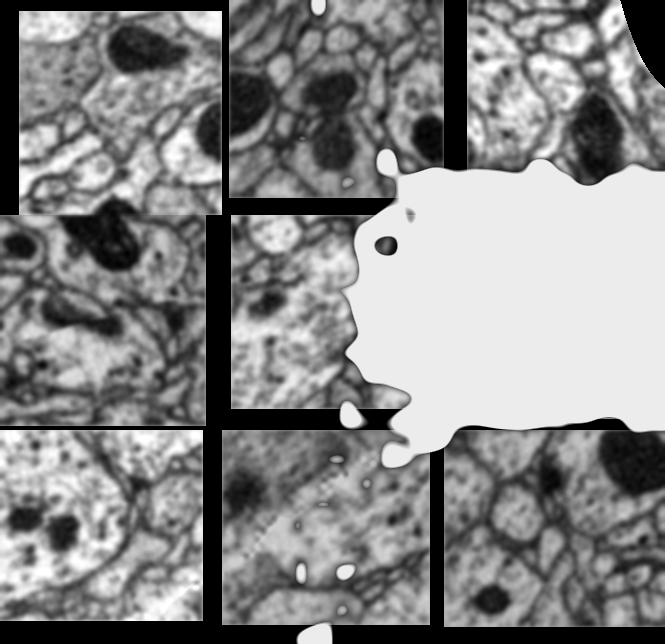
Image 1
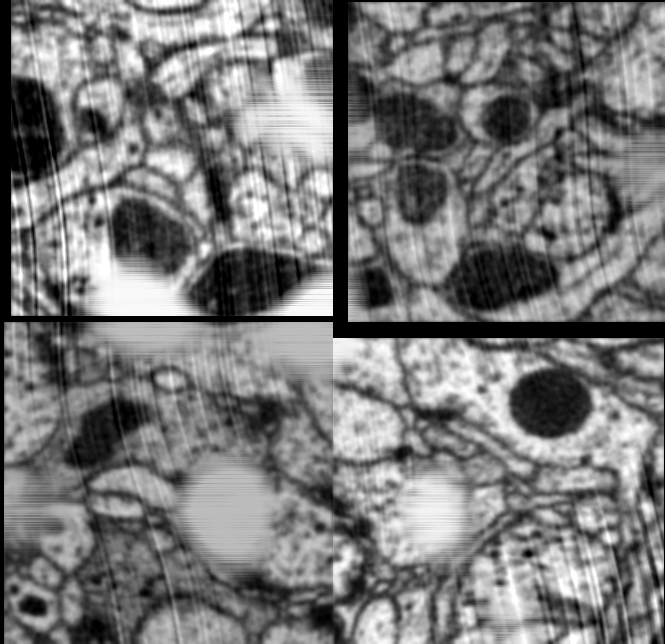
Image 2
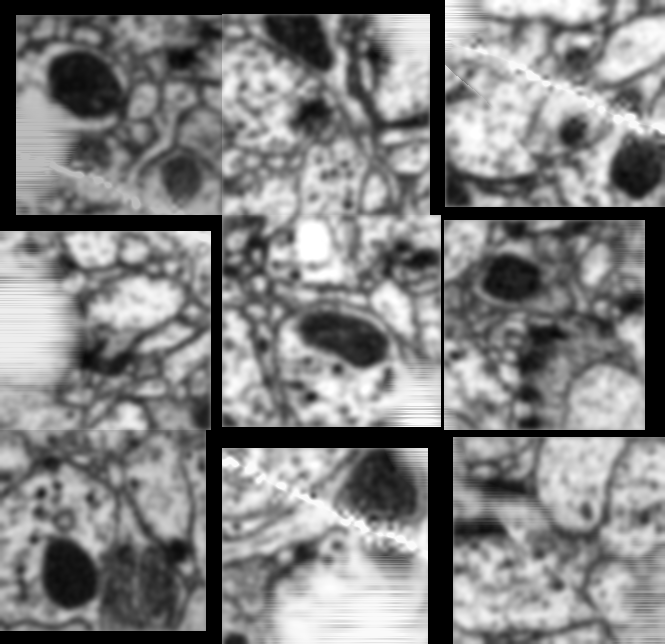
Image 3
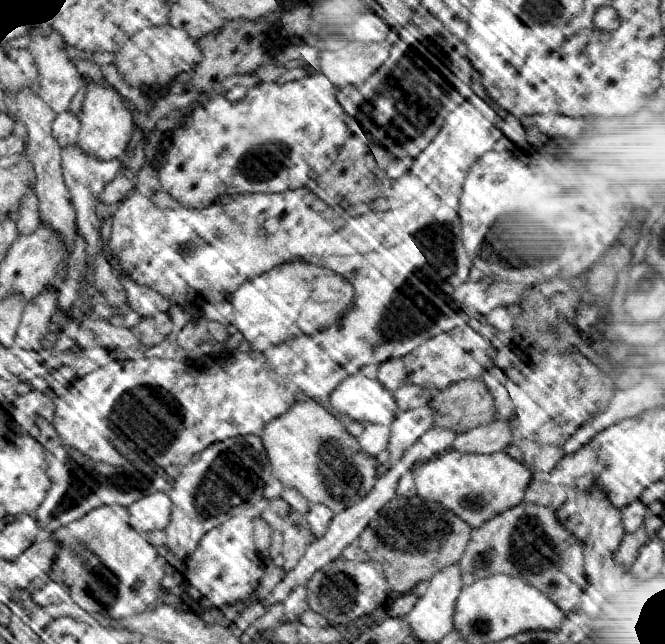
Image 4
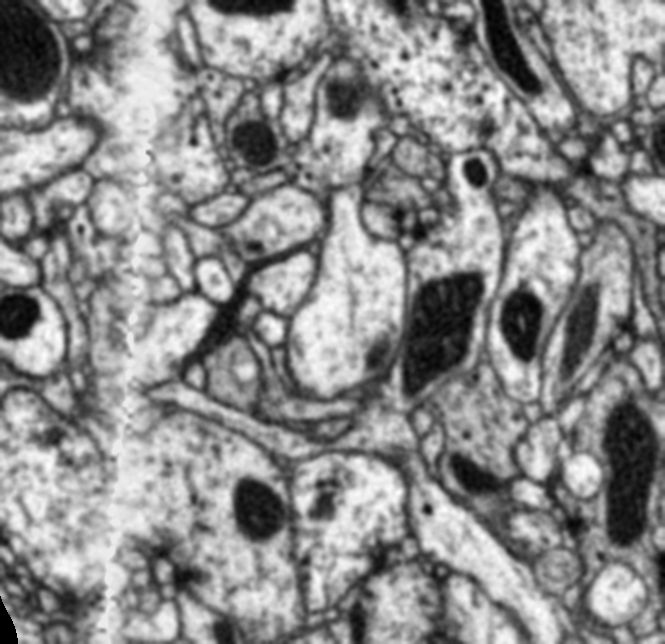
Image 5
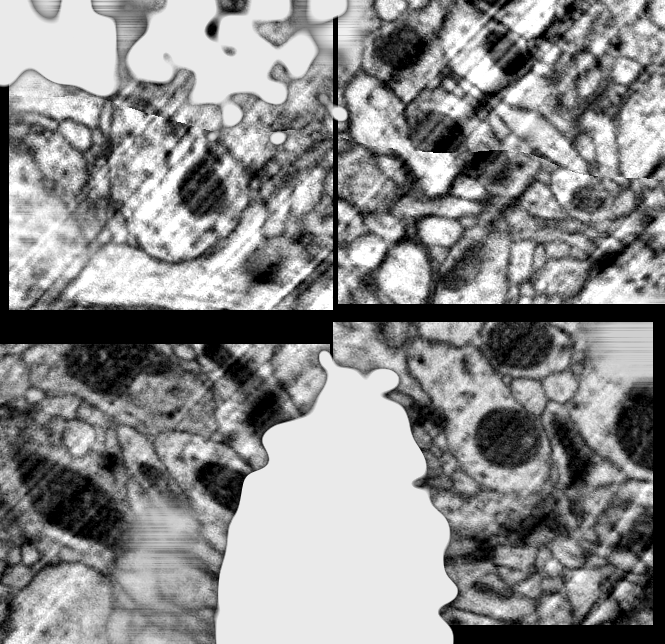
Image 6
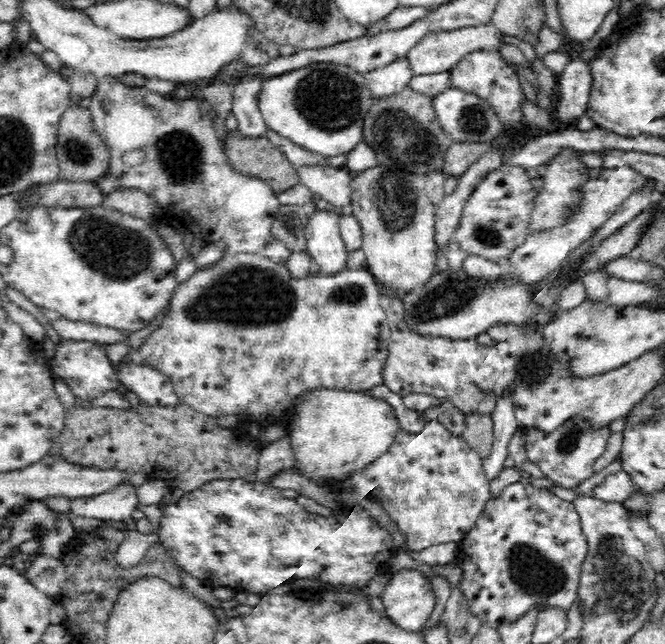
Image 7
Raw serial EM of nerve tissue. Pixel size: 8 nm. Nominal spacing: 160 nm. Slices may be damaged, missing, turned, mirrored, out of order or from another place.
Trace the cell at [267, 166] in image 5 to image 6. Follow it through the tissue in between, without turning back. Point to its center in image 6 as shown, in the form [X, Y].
[518, 344]

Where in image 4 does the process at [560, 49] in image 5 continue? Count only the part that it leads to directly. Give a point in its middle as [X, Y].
[0, 183]

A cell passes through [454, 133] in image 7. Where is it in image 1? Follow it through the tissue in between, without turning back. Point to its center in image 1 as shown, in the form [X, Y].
[340, 38]

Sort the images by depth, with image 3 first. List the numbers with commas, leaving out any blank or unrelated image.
3, 1, 7, 2, 4, 6, 5

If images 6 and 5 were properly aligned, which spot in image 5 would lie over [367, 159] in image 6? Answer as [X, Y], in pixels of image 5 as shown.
[204, 386]

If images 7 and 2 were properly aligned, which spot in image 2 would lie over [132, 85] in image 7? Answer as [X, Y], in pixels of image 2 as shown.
[146, 55]

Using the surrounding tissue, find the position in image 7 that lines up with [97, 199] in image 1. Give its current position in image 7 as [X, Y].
[168, 111]

